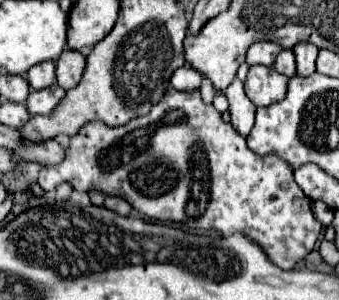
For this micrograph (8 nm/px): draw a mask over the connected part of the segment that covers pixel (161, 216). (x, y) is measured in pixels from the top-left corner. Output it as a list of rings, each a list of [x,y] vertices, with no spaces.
[[[167,88],[161,102],[157,102],[147,116],[133,118],[125,126],[107,128],[101,122],[85,124],[65,150],[65,160],[57,166],[41,168],[39,186],[57,188],[69,182],[79,192],[101,192],[105,196],[125,198],[135,212],[157,222],[179,222],[189,230],[213,228],[223,238],[243,232],[251,238],[267,258],[281,270],[293,270],[297,260],[309,254],[319,236],[321,224],[311,214],[311,200],[299,190],[293,180],[293,170],[279,156],[257,156],[247,148],[243,136],[239,136],[229,122],[221,120],[221,114],[201,102],[199,92],[181,92]]]

